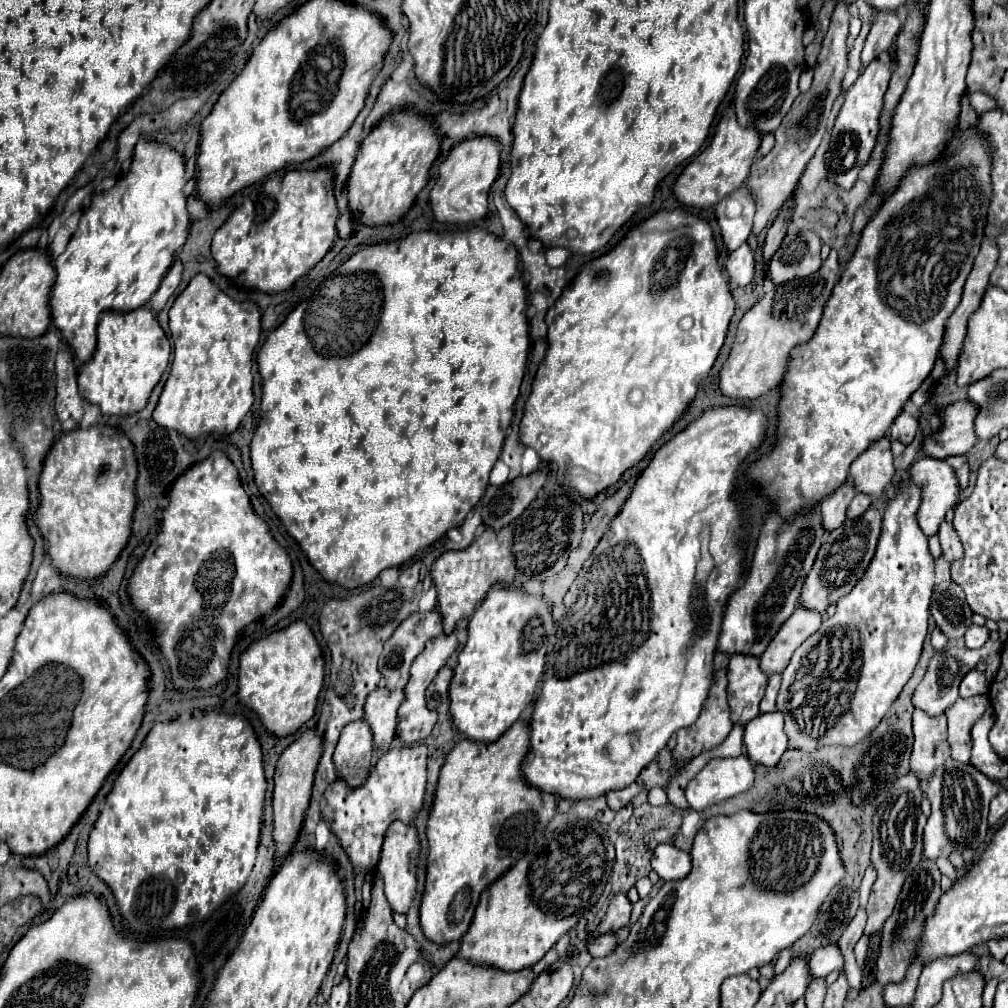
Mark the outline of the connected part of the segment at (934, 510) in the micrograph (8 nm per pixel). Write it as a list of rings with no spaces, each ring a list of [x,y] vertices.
[[[920,456],[910,468],[910,480],[922,486],[922,504],[918,510],[918,522],[924,534],[938,532],[948,510],[958,504],[958,476],[946,460]]]

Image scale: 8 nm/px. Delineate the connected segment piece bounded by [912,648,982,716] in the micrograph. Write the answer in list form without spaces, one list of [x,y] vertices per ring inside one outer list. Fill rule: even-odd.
[[[948,648],[942,654],[936,654],[930,660],[930,666],[926,670],[926,676],[922,678],[922,682],[918,684],[914,696],[912,696],[912,704],[920,710],[924,710],[928,716],[940,716],[944,714],[946,708],[950,708],[956,700],[958,700],[958,684],[962,682],[962,678],[976,668],[976,664],[980,662],[982,654],[980,650],[958,650],[958,648]]]

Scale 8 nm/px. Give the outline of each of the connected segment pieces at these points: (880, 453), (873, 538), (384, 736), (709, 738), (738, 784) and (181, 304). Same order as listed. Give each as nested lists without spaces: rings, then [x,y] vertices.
[[[884,436],[876,440],[862,456],[858,456],[850,466],[850,476],[858,492],[878,498],[894,476],[890,438]]]
[[[870,506],[860,518],[846,520],[838,530],[832,530],[818,552],[818,558],[810,570],[810,574],[804,580],[802,598],[800,604],[806,608],[816,608],[818,612],[824,612],[830,604],[836,604],[836,600],[844,594],[848,594],[854,584],[864,576],[880,538],[880,526],[882,526],[882,510],[878,506]]]
[[[376,688],[364,706],[364,718],[368,720],[372,734],[374,734],[374,746],[380,750],[388,750],[390,742],[396,734],[398,726],[398,708],[402,706],[406,694],[404,690],[390,690],[390,688]]]
[[[722,668],[722,670],[718,670],[714,674],[714,684],[710,688],[710,694],[708,694],[708,700],[706,700],[706,704],[702,708],[700,718],[694,722],[694,726],[678,730],[678,746],[674,748],[674,754],[672,754],[674,762],[676,762],[676,768],[684,766],[688,760],[700,756],[702,752],[718,748],[728,738],[732,728],[734,728],[734,722],[730,718],[730,708],[728,708],[728,674]]]
[[[742,754],[738,758],[712,758],[686,786],[684,794],[686,794],[686,800],[690,804],[692,810],[696,812],[702,812],[714,804],[720,804],[720,802],[726,802],[728,798],[740,794],[740,792],[746,792],[754,782],[754,768],[752,768],[752,762]]]
[[[196,274],[170,308],[170,330],[174,340],[174,360],[154,410],[154,420],[192,440],[212,432],[232,434],[254,402],[252,354],[260,340],[260,308],[254,302],[232,300],[206,274]]]

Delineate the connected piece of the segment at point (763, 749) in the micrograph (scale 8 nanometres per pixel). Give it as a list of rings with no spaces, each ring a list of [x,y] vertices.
[[[774,710],[768,714],[758,714],[754,720],[750,720],[744,732],[744,748],[752,762],[774,766],[788,748],[784,716]]]

